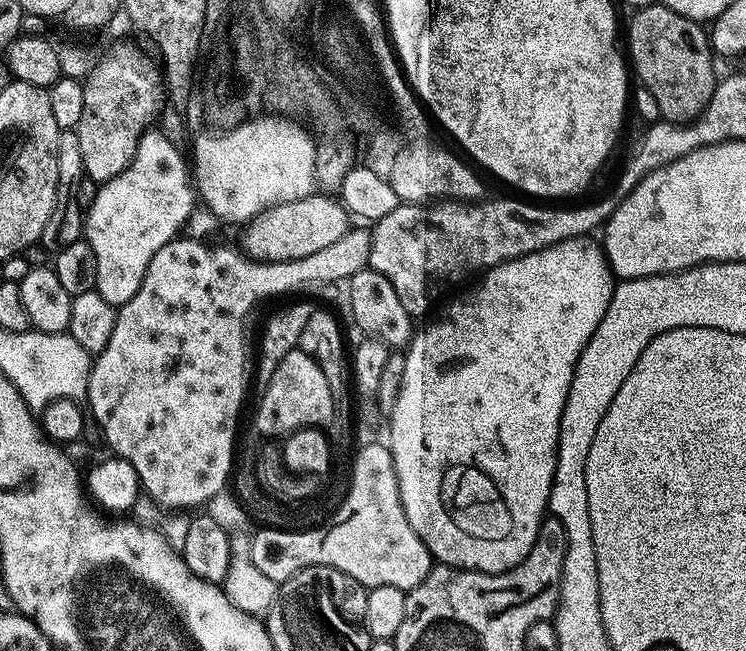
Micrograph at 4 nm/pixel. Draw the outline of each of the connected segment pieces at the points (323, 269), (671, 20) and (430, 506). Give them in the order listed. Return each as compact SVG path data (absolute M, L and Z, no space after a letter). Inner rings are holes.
M349 230L340 240L333 245L326 246L318 253L310 254L301 260L282 261L280 263L253 262L239 251L235 252L230 248L207 248L206 243L199 239L177 238L172 241L169 247L158 250L150 262L152 267L152 280L160 284L160 280L172 280L172 268L184 276L184 268L192 268L192 264L200 264L200 276L208 276L208 284L224 296L220 304L224 308L232 308L236 316L240 312L253 311L259 300L264 300L267 296L280 296L283 292L292 292L295 288L300 288L303 284L308 284L311 280L321 280L328 284L331 280L347 281L358 270L369 267L372 254L373 237L364 232Z
M653 2L634 16L628 28L627 55L635 79L637 76L642 87L654 94L660 115L667 123L685 125L695 120L712 101L718 83L709 33L705 29L703 32L697 21L670 10L662 2Z
M575 236L569 240L558 242L554 246L546 246L540 252L531 252L530 254L519 256L513 260L505 260L503 264L495 264L494 267L487 269L487 271L483 273L483 276L484 281L482 281L473 292L468 292L465 296L458 297L457 300L449 306L448 313L446 313L441 320L436 320L433 324L426 325L421 332L419 329L407 345L405 373L402 374L400 386L400 389L404 391L404 396L402 398L397 397L395 404L393 404L390 409L390 415L392 415L392 444L390 443L390 451L392 453L392 464L396 467L396 481L400 487L401 504L405 508L405 518L408 520L410 526L413 527L414 533L418 534L418 538L422 538L422 542L428 547L433 557L435 557L439 563L440 560L444 563L441 565L451 566L456 570L467 570L469 572L508 572L514 566L521 564L526 558L526 554L530 554L530 550L536 545L536 539L540 533L540 525L544 523L546 513L549 511L550 501L552 499L552 483L556 480L556 469L558 467L562 410L568 404L570 382L576 379L576 363L578 362L578 358L584 355L586 342L592 340L594 330L598 330L598 326L602 322L602 318L610 306L610 298L614 291L614 273L612 271L612 265L608 263L608 257L604 255L603 247L601 247L597 241L595 244L592 238L588 236Z

